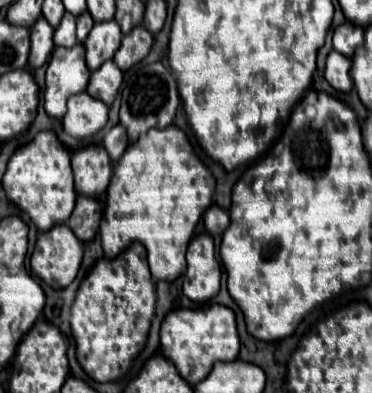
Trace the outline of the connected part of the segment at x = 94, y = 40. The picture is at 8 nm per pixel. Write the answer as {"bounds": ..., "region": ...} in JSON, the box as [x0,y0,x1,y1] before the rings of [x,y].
{"bounds":[83,20,123,72],"region":[[[115,20],[99,22],[91,28],[91,34],[83,42],[87,66],[91,72],[97,70],[103,62],[113,58],[115,50],[119,48],[121,38],[123,38],[123,34],[121,34],[121,28]]]}

